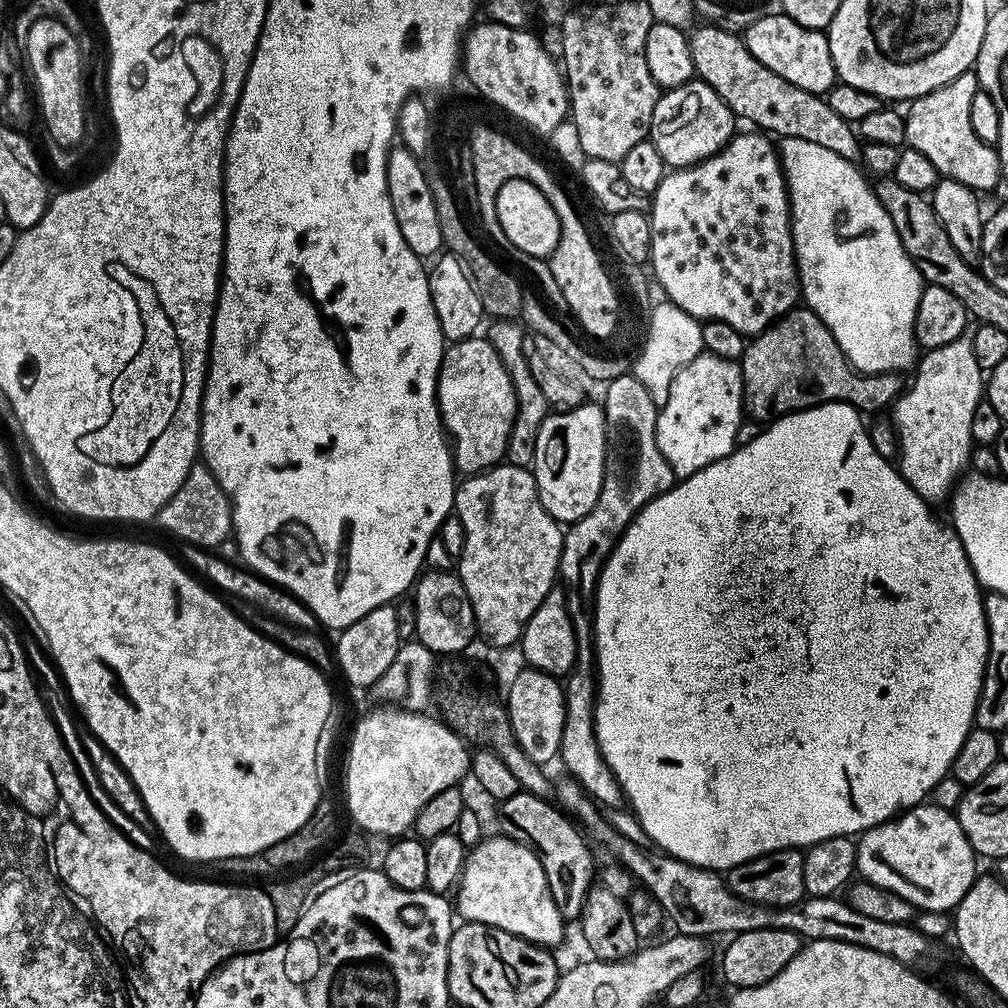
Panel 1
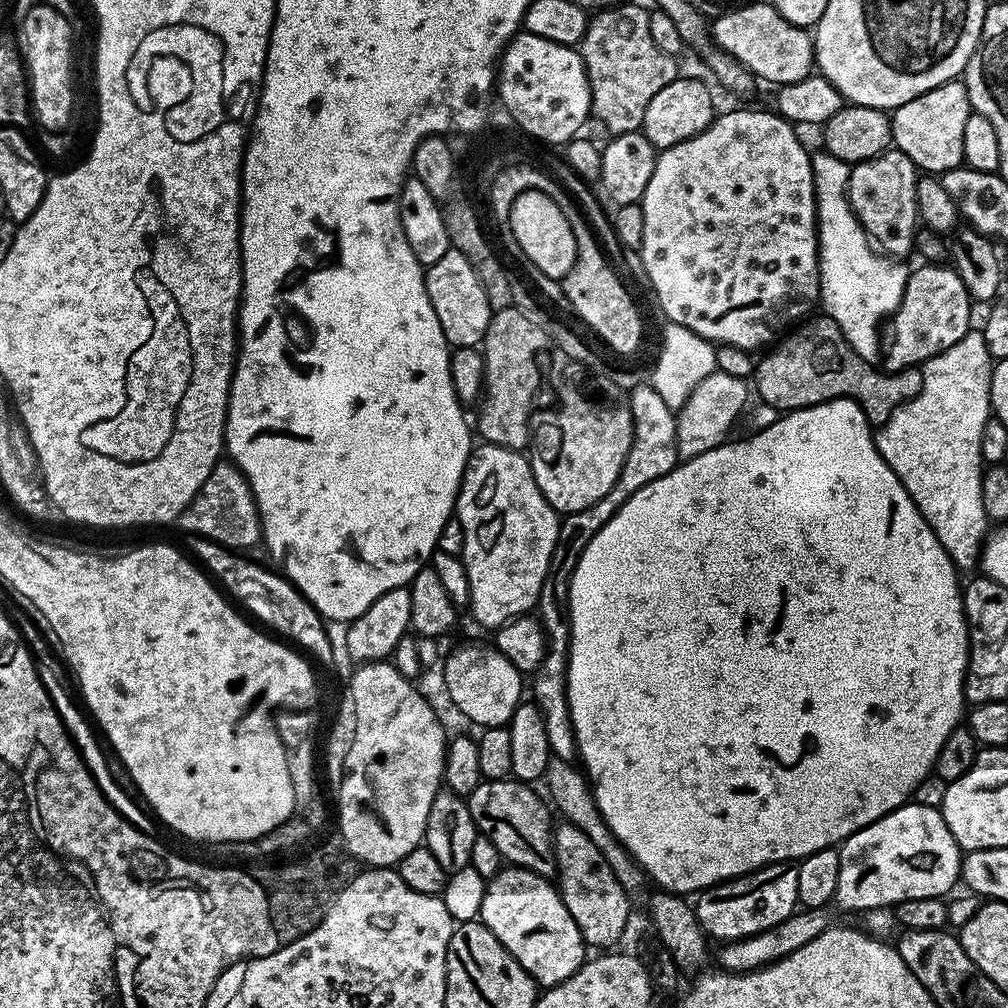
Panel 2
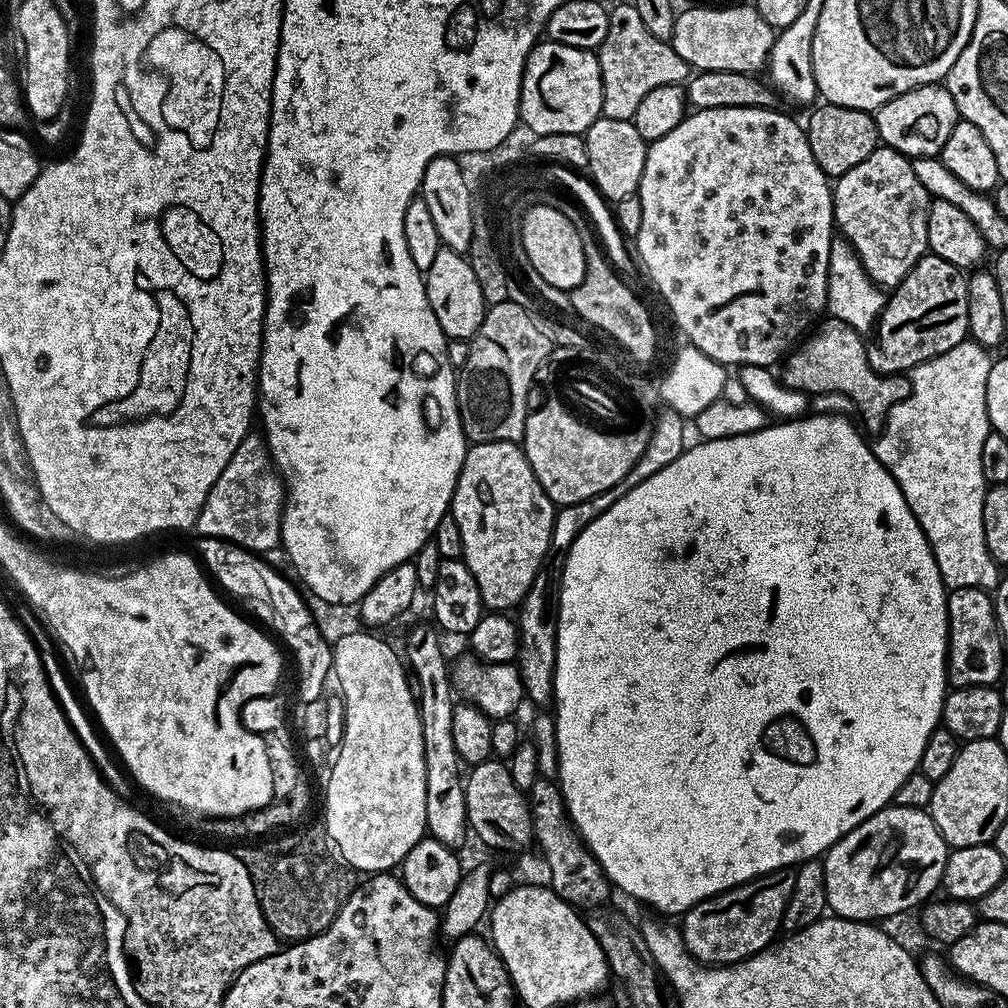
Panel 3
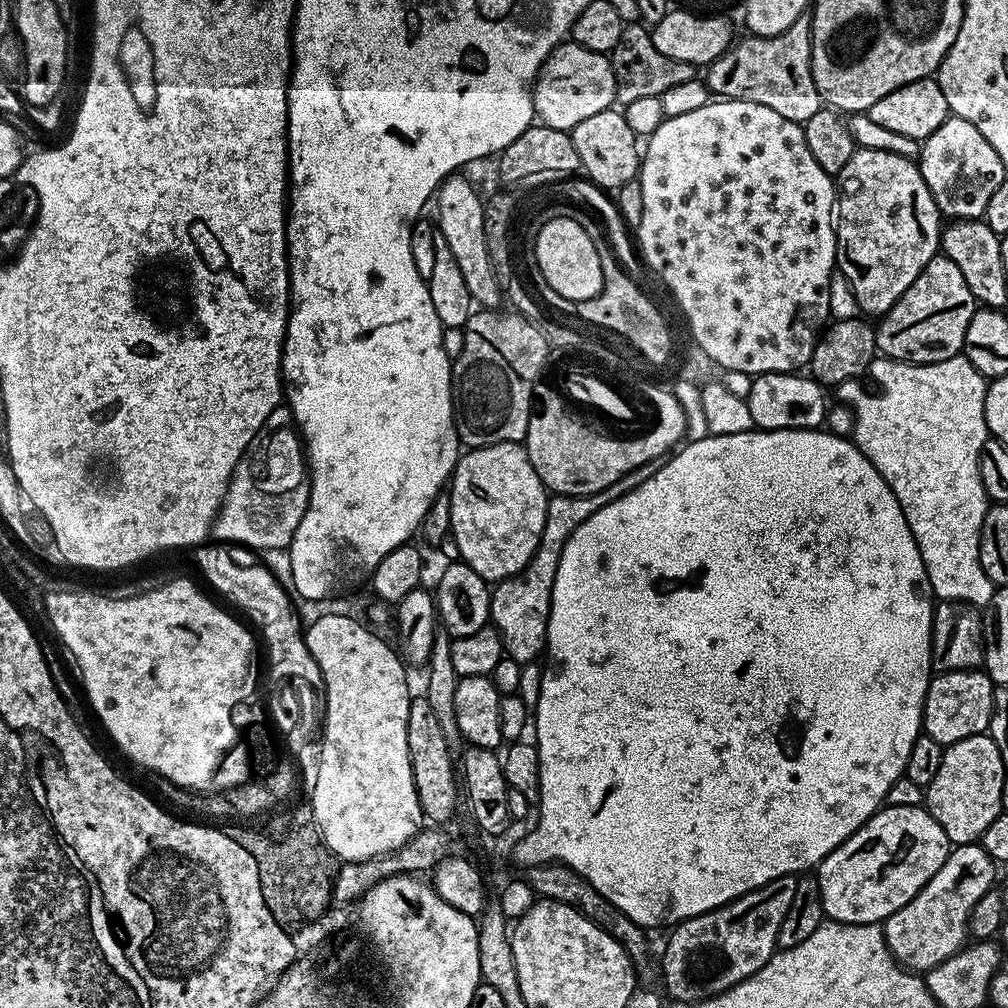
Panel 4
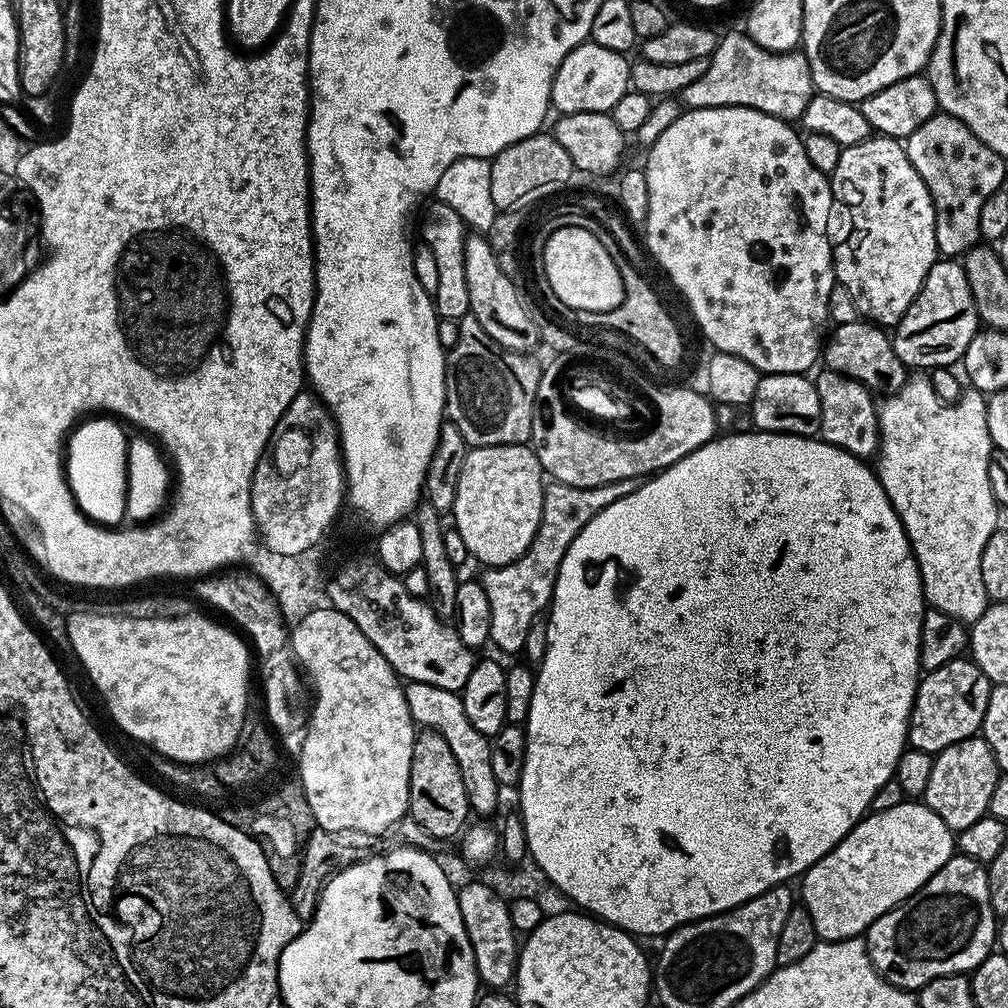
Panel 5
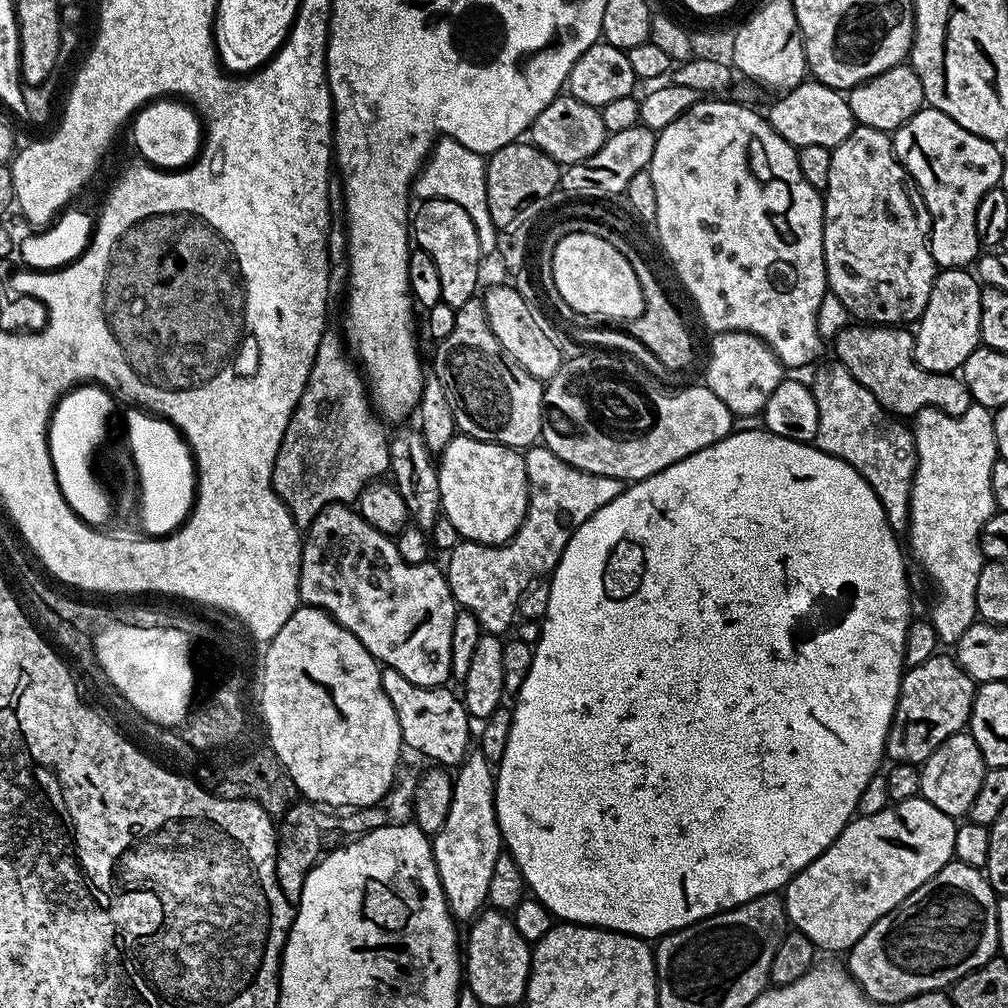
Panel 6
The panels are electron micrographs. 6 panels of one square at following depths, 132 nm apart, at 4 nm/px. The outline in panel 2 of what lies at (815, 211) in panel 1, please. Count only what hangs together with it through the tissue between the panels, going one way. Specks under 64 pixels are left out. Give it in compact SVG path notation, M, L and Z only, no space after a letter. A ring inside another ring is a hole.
M823 150L813 151L811 157L816 187L816 230L820 238L820 304L827 316L838 322L848 345L863 360L876 362L882 356L880 323L884 319L885 323L902 302L910 272L900 265L903 263L899 259L877 251L858 222L848 201L850 166Z

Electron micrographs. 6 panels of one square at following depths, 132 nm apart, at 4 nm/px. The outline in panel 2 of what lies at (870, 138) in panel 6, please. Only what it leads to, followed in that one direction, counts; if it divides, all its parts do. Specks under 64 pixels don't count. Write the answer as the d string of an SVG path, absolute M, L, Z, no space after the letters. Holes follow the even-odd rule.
M889 150L861 164L851 165L848 173L850 206L865 232L889 257L904 258L908 251L910 253L913 251L916 243L918 231L917 179L916 163L898 150Z

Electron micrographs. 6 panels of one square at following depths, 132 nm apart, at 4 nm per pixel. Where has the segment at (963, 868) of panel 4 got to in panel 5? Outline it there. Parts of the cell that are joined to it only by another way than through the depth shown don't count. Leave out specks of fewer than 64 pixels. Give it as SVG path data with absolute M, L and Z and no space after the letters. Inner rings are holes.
M959 854L950 857L914 895L895 904L868 928L866 943L874 970L887 984L905 990L919 990L939 976L971 974L987 956L993 955L998 940L998 917L992 911L989 879L989 869L977 860Z

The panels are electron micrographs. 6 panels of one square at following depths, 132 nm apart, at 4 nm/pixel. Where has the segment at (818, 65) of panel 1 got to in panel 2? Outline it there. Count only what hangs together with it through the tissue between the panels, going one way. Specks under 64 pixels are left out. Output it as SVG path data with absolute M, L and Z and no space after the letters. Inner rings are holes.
M771 3L748 4L720 16L710 24L712 39L723 52L728 52L738 63L761 81L769 80L772 86L798 82L814 72L814 40L805 29L788 21Z

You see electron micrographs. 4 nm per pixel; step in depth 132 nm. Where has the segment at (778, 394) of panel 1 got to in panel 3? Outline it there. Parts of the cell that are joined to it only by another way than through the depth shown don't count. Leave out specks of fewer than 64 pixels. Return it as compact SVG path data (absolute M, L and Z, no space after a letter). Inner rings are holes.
M835 318L825 319L803 343L788 353L782 364L782 381L785 387L813 397L829 394L845 396L860 411L865 424L863 427L868 427L872 434L876 434L883 429L894 405L912 393L912 381L907 375L881 374L873 368L870 348L868 352L864 340L865 337L846 322Z

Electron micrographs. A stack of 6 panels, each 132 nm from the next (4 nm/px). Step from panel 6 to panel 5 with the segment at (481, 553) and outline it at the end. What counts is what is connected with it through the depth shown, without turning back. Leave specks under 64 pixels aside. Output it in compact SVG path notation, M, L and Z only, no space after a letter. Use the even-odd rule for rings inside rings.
M616 480L612 484L603 484L593 488L570 486L569 484L545 483L542 498L542 518L538 530L534 534L534 542L514 562L497 568L485 567L484 576L479 577L480 585L486 590L486 598L490 602L490 634L489 641L497 644L501 653L520 654L526 646L526 634L530 634L530 626L541 619L542 613L552 603L552 591L558 578L558 570L562 566L562 558L566 558L566 550L570 550L570 542L578 538L578 534L610 502L618 502L626 494L640 488L641 481Z

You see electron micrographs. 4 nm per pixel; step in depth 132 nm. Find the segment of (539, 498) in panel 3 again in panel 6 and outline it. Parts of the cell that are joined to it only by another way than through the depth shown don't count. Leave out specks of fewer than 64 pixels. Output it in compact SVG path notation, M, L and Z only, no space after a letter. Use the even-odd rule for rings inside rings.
M456 434L439 453L438 469L442 515L454 522L461 538L479 544L504 544L514 538L528 505L528 475L517 449Z

